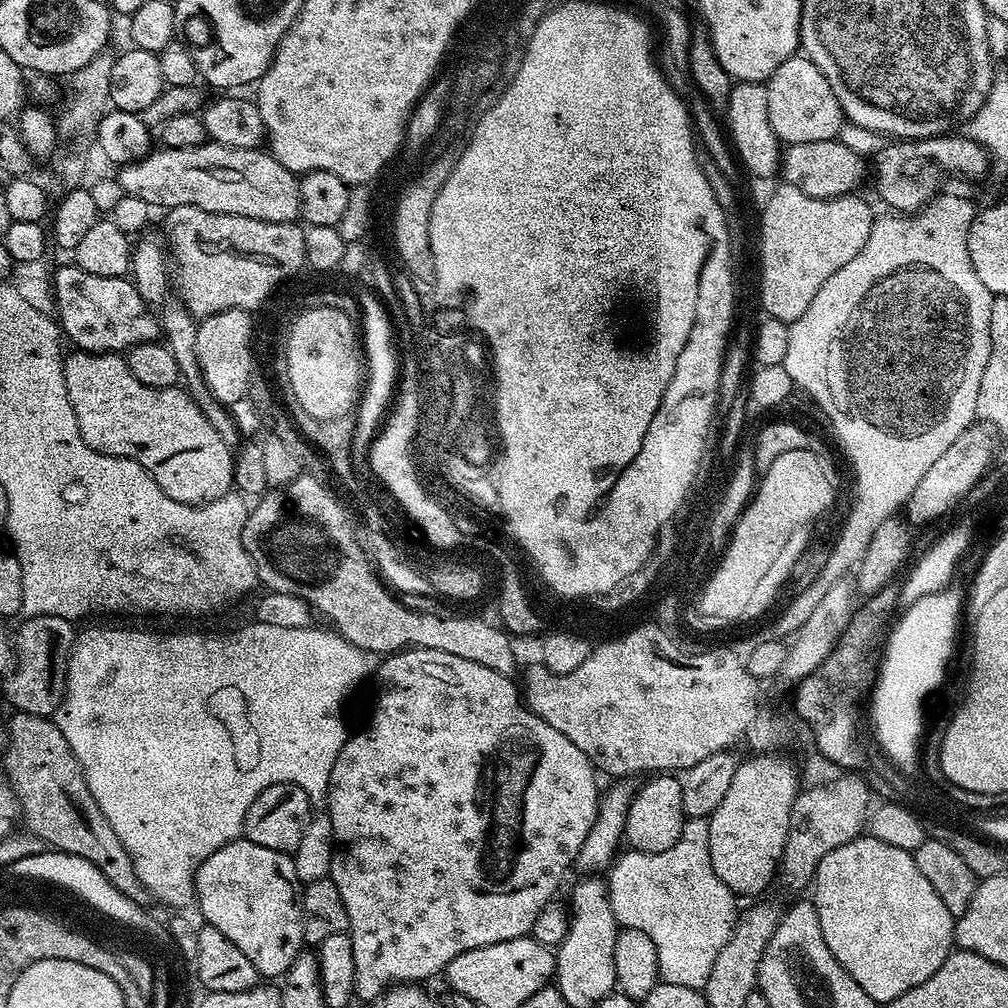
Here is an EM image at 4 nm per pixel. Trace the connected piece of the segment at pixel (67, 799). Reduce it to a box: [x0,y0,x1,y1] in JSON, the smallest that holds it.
[3,712,149,906]

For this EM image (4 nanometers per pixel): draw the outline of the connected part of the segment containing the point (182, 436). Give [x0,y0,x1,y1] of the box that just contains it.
[64,350,234,504]

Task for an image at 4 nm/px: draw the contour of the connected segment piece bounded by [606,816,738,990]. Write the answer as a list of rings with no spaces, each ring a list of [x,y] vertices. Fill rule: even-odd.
[[[702,816],[685,819],[682,834],[678,842],[670,846],[670,850],[628,850],[625,853],[625,856],[624,853],[617,855],[607,873],[609,876],[606,876],[608,901],[614,910],[617,925],[621,929],[640,930],[654,942],[660,967],[659,979],[663,983],[704,989],[706,978],[710,978],[710,969],[714,967],[722,946],[726,946],[732,927],[738,919],[737,897],[726,886],[726,882],[714,874],[714,866],[710,862],[710,830],[707,819]]]

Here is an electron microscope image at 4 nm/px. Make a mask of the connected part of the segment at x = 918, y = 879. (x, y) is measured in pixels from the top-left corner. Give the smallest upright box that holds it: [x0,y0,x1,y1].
[814,834,954,1006]

